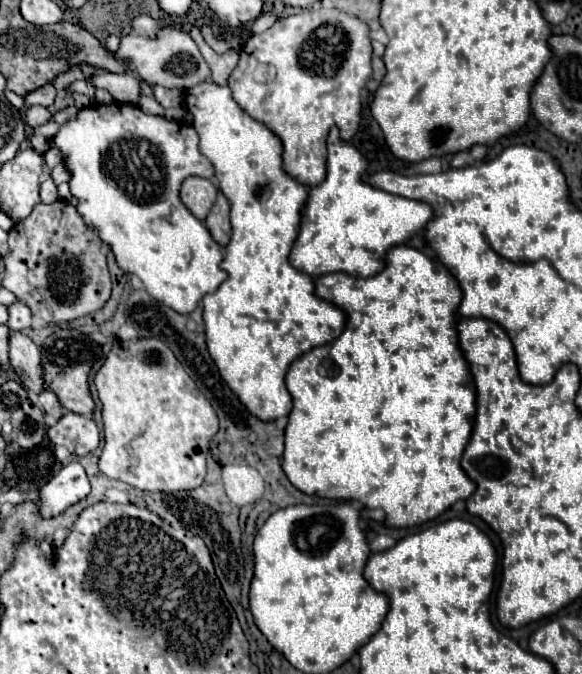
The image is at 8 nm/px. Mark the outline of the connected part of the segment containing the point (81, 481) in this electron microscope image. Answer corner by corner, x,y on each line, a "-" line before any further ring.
69,462
67,466
61,468
57,476
53,476
37,492
39,492
37,514
47,520
55,518
65,508
83,500
91,492
91,488
83,466
79,462

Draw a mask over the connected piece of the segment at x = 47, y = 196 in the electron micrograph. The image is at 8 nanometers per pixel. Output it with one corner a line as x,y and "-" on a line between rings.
51,178
41,182
41,202
43,204
53,204
57,200
57,186
53,184

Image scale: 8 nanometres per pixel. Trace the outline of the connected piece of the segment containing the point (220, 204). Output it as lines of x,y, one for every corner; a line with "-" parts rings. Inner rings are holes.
221,190
217,192
217,200
205,220
211,236
219,242
219,244
227,244
229,236
231,236
231,224
229,224
229,200
221,194

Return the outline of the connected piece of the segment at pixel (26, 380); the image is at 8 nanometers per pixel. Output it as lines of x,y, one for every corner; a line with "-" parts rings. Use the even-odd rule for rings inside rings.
23,332
9,334
9,362
27,390
35,394
43,392
39,346
35,346

